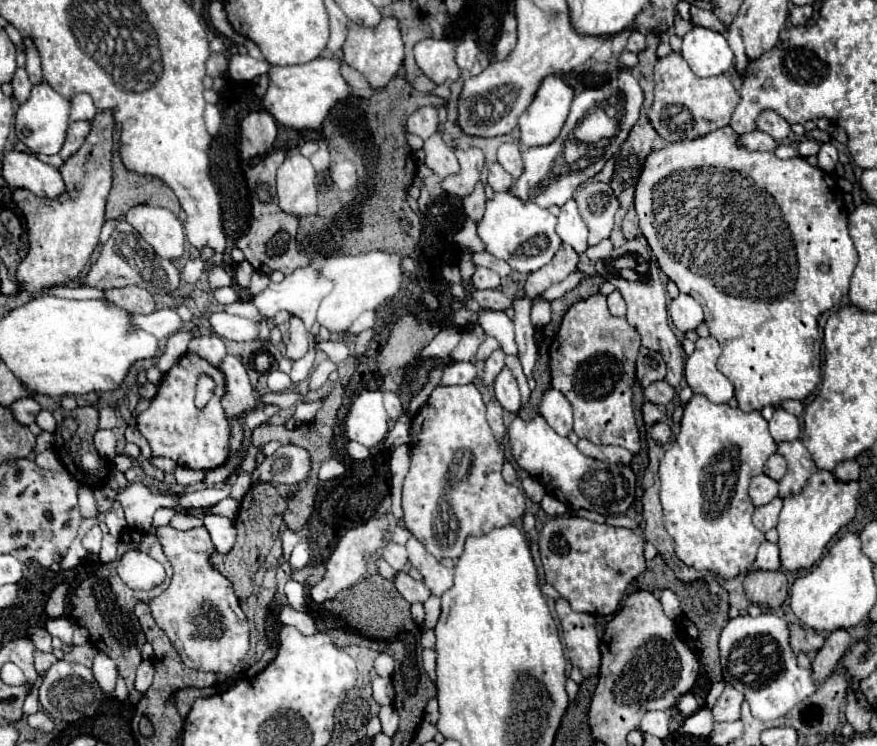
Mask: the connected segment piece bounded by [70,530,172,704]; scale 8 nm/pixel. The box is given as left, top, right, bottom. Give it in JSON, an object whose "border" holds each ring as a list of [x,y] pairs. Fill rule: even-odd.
{"border":[[[136,530],[130,532],[130,534],[128,534],[128,548],[140,548],[140,550],[146,552],[150,558],[158,560],[158,562],[164,566],[164,570],[166,570],[166,580],[164,580],[158,588],[154,588],[154,590],[150,590],[150,592],[136,592],[136,590],[130,590],[130,588],[120,580],[120,576],[118,576],[118,572],[116,572],[116,564],[118,564],[118,562],[104,564],[104,566],[100,566],[100,570],[98,570],[94,576],[86,578],[86,580],[74,590],[74,594],[70,596],[70,604],[72,604],[70,616],[76,620],[78,626],[88,628],[88,632],[90,632],[90,644],[96,646],[100,652],[108,654],[108,656],[116,662],[118,672],[122,674],[122,678],[124,678],[126,684],[128,684],[130,702],[132,702],[132,704],[138,704],[138,700],[142,698],[142,692],[138,692],[138,690],[134,688],[134,674],[136,674],[136,668],[138,668],[138,664],[140,664],[140,650],[142,650],[146,638],[144,638],[144,632],[142,632],[142,628],[140,628],[138,618],[134,616],[134,606],[136,606],[138,602],[150,602],[156,594],[160,594],[160,592],[170,584],[170,580],[172,580],[172,568],[170,568],[166,556],[164,556],[164,552],[162,552],[162,546],[158,544],[158,538],[156,538],[154,534],[136,532]]]}

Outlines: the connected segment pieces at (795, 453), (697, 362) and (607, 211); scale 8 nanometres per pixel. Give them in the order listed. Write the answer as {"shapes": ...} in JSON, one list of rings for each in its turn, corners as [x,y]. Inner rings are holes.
{"shapes":[[[[792,440],[792,442],[780,442],[778,454],[782,454],[788,460],[788,472],[780,480],[780,496],[786,498],[790,494],[802,492],[808,478],[818,470],[810,452],[802,444],[802,440]]],[[[698,338],[696,350],[686,360],[686,382],[696,392],[706,396],[710,402],[728,402],[734,396],[734,386],[716,368],[720,356],[720,344],[716,338]]],[[[588,182],[576,190],[574,200],[578,202],[580,214],[590,230],[588,244],[592,246],[608,238],[620,206],[620,200],[614,196],[612,188],[604,182]]]]}

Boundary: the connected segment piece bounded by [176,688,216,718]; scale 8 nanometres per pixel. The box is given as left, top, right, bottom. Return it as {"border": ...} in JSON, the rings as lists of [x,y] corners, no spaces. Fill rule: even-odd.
{"border":[[[182,688],[176,692],[176,710],[182,718],[186,718],[186,714],[192,708],[192,702],[196,698],[206,698],[206,696],[214,696],[216,688]]]}

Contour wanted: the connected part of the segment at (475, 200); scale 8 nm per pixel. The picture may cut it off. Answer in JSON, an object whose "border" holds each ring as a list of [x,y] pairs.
{"border":[[[482,182],[476,184],[474,192],[472,192],[470,196],[466,196],[466,198],[462,200],[462,204],[464,204],[464,210],[466,210],[468,218],[470,218],[474,224],[478,224],[478,222],[482,220],[482,216],[484,216],[484,210],[486,210],[486,196],[484,196],[484,186],[482,186]]]}

